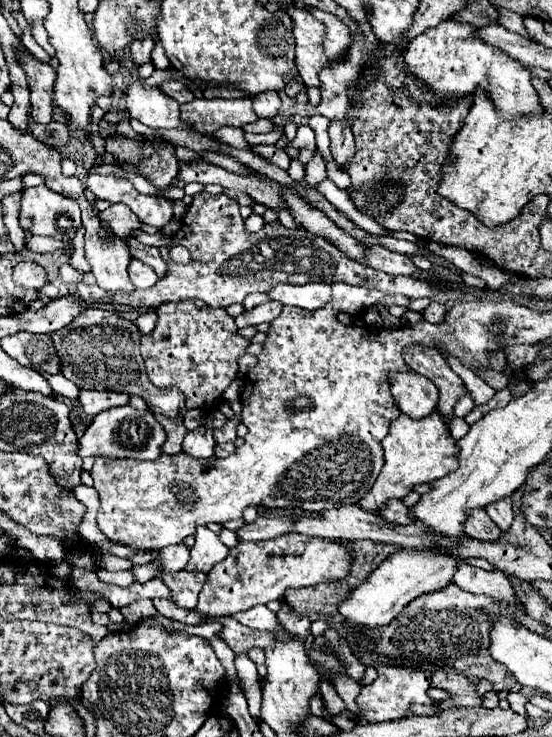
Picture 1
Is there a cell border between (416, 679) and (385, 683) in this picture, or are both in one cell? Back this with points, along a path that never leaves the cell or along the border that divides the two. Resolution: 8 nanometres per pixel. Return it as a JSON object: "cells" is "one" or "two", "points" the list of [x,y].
{"cells":"one","points":[[408,682]]}

